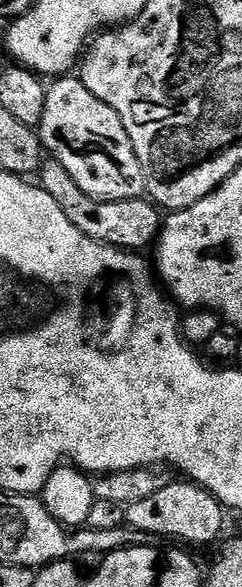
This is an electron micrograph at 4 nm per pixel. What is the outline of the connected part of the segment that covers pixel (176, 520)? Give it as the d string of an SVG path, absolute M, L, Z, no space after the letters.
M166 482L165 486L159 489L159 493L127 507L125 509L126 524L134 531L151 533L158 540L178 539L181 543L194 543L197 547L203 546L204 543L215 542L216 544L222 538L220 535L225 527L226 508L212 493L199 484L180 482Z

